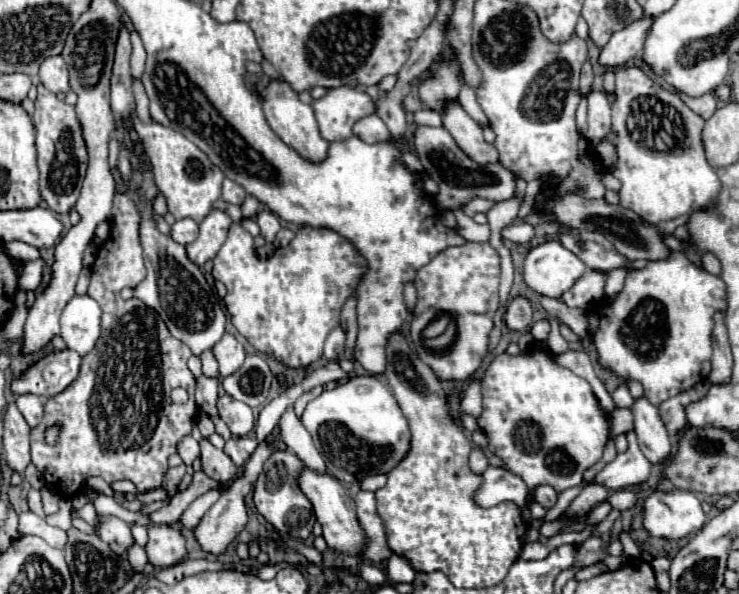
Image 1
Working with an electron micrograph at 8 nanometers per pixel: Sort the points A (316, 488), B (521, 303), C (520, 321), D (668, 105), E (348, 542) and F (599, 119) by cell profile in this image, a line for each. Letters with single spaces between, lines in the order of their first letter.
A E
B C
D
F

